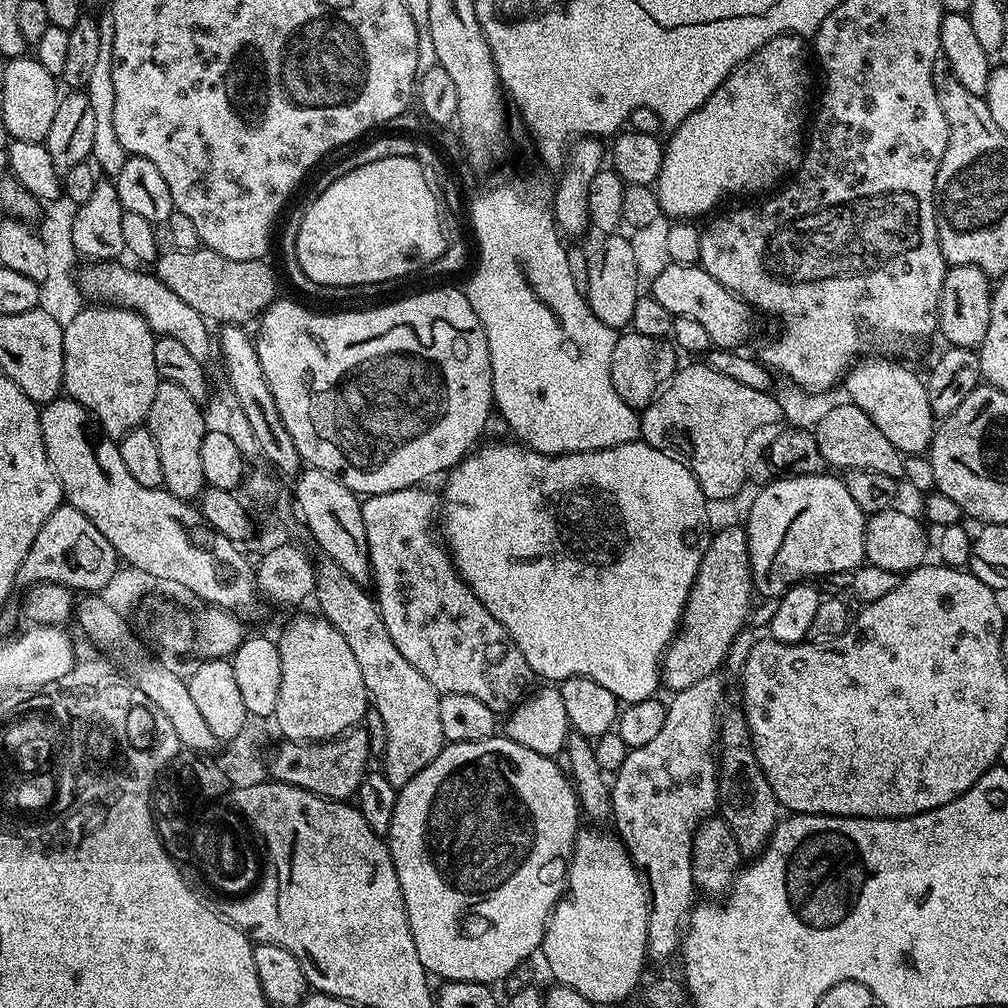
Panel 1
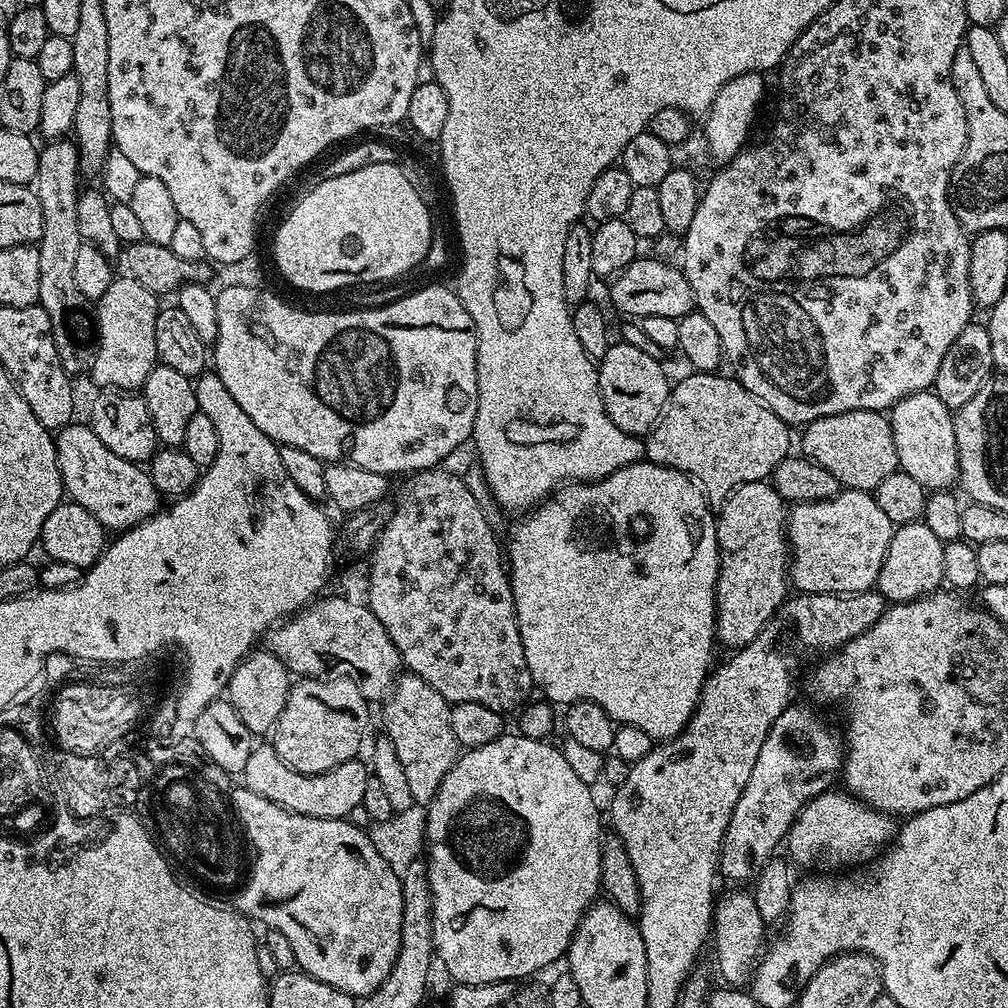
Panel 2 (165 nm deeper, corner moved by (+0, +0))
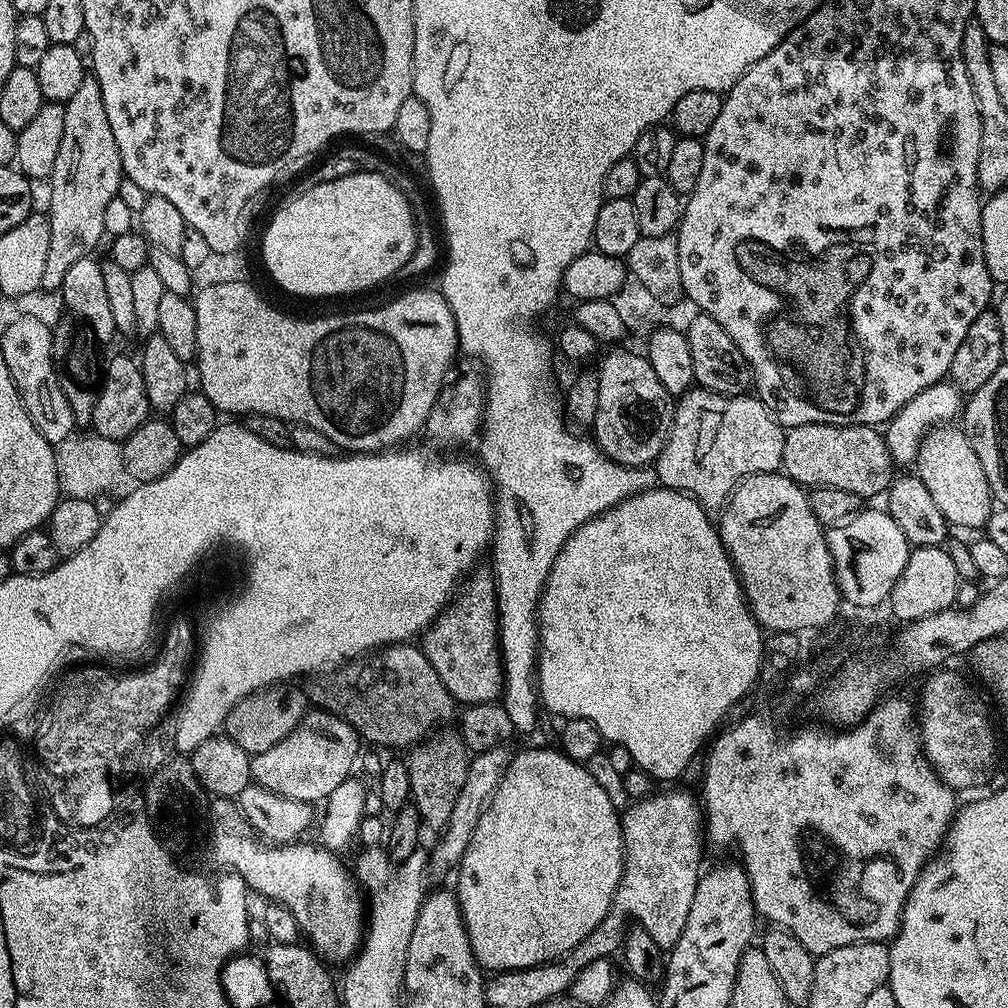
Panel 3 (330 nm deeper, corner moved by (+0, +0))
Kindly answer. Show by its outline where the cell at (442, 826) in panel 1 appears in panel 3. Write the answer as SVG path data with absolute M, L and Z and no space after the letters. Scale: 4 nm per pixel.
M555 747L552 748L530 748L526 752L513 755L512 763L508 765L498 790L492 795L488 808L482 814L482 818L478 818L478 826L458 869L460 881L454 885L454 891L460 900L470 946L481 969L492 974L513 972L519 968L533 968L539 964L551 964L553 960L558 960L567 952L576 949L582 938L586 938L612 909L612 899L624 873L624 829L621 813L610 804L609 795L598 786L583 763L571 760L563 752Z

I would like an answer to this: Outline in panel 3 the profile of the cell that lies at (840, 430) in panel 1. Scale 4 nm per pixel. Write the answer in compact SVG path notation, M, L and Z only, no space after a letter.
M803 424L787 429L784 434L782 471L797 484L809 489L834 486L862 498L876 496L879 492L881 495L887 493L888 485L894 479L892 468L894 469L894 461L888 443L884 440L884 432L870 424Z

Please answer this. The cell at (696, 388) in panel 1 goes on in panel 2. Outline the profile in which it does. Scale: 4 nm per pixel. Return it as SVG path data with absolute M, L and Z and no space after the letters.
M693 371L671 385L664 409L644 440L644 454L654 464L673 468L692 477L700 485L700 491L709 505L719 506L738 486L746 482L768 480L772 472L790 454L792 444L789 425L774 414L750 390L742 387L731 375L720 376L716 372Z

